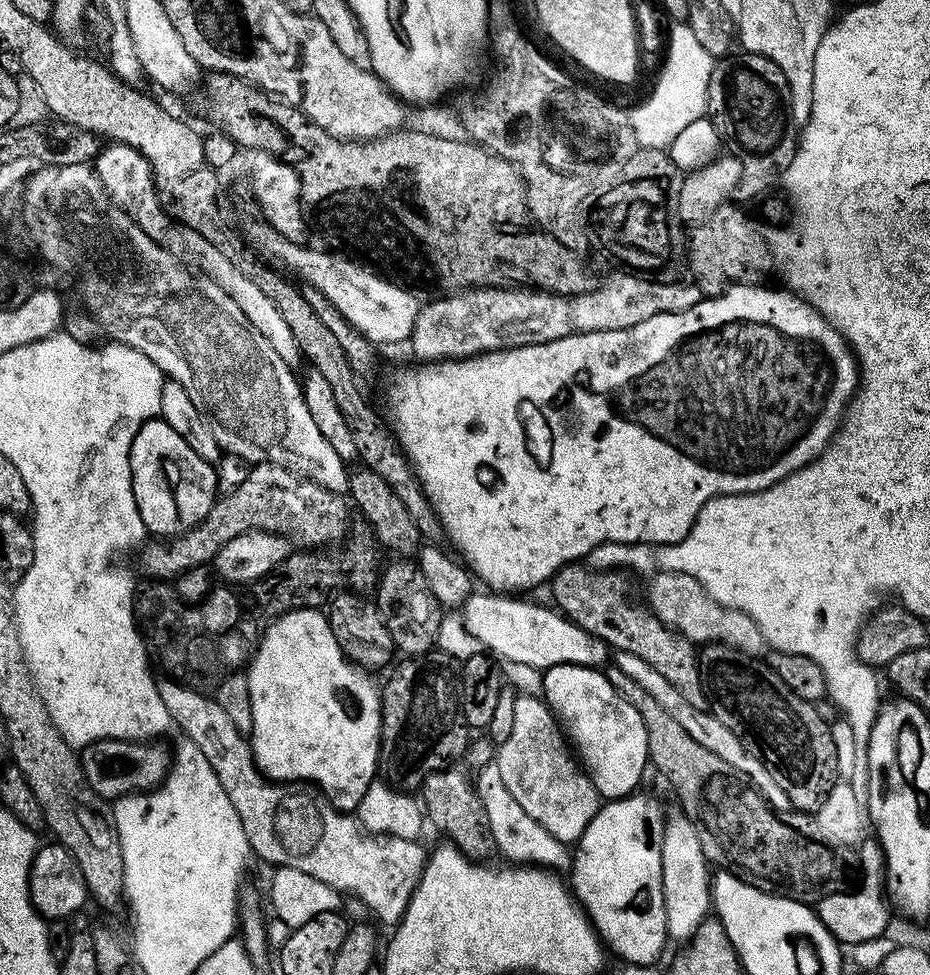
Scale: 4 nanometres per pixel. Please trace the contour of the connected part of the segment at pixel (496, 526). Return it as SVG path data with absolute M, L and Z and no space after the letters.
M747 282L737 283L736 288L716 296L713 300L701 298L697 304L690 306L690 310L681 312L667 312L666 314L654 314L654 318L646 318L646 322L638 322L638 326L630 326L622 330L602 330L601 332L582 332L569 334L558 338L554 342L545 344L531 344L530 346L518 346L517 348L503 348L493 352L483 352L480 356L467 356L464 360L441 360L439 362L416 362L413 368L400 368L392 376L392 385L388 388L388 412L386 420L390 425L396 441L404 452L404 457L412 464L412 469L420 481L421 490L425 498L429 500L430 506L436 512L440 525L443 528L443 535L452 539L452 544L464 555L463 563L470 569L471 575L477 581L489 584L491 591L496 594L524 594L527 588L536 588L539 584L547 585L558 569L566 564L574 564L583 561L600 544L610 542L622 542L623 544L646 544L659 546L662 544L676 544L694 526L702 506L710 502L716 496L733 496L743 492L761 492L770 486L774 486L782 478L794 474L800 468L805 468L811 460L817 460L826 450L826 446L836 436L840 423L848 411L848 404L856 394L860 382L860 370L856 363L856 357L845 342L844 336L817 308L812 307L803 295L792 292L775 292L772 286L757 286Z

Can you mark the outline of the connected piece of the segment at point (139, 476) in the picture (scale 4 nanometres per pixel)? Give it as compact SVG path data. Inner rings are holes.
M163 418L148 420L138 430L130 446L130 474L134 498L142 514L145 533L171 538L189 532L218 499L213 461L203 460Z

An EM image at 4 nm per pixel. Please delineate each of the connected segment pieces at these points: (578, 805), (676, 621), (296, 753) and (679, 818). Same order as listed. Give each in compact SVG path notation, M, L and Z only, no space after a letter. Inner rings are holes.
M517 695L514 702L514 726L510 729L510 738L498 745L494 766L515 802L522 806L534 822L567 846L575 845L586 826L590 826L594 814L602 807L602 797L592 784L592 779L574 759L557 717L539 695Z
M660 570L647 581L647 584L647 607L652 609L652 613L662 623L675 628L693 644L703 646L721 643L747 656L760 658L765 655L766 643L762 630L758 628L758 622L754 622L754 618L750 618L750 614L742 610L721 606L714 598L710 598L710 594L706 594L706 590L697 580L690 578L690 574Z
M296 608L280 616L264 632L264 637L254 649L254 655L247 665L248 681L250 682L250 710L252 711L252 730L250 747L256 767L272 782L307 782L320 789L328 803L341 813L348 814L356 810L362 802L363 795L377 779L378 765L376 759L380 753L380 692L378 684L371 680L369 673L352 663L344 651L338 646L336 635L328 625L327 615L316 608Z
M669 807L664 818L664 833L660 843L660 889L666 910L669 941L687 941L692 931L709 915L712 908L712 893L708 871L710 865L704 859L698 834L690 818L686 818L680 807Z

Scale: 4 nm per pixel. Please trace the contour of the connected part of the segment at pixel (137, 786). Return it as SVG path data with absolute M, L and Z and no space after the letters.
M95 740L79 749L80 769L88 779L88 785L106 802L115 801L130 792L151 790L164 783L168 768L172 765L172 752L164 742L139 740Z

